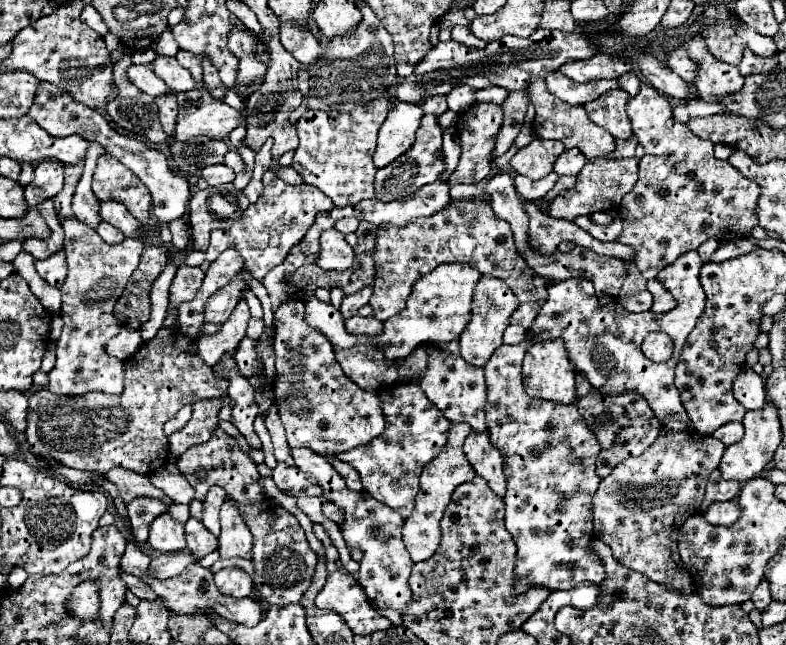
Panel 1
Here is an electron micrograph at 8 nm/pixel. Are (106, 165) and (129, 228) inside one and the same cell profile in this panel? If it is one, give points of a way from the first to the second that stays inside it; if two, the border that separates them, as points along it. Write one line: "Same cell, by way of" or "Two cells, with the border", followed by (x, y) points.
Two cells, with the border (99, 200), (115, 199), (116, 201), (123, 203), (128, 208), (128, 211), (131, 212), (131, 214), (138, 220), (139, 223)

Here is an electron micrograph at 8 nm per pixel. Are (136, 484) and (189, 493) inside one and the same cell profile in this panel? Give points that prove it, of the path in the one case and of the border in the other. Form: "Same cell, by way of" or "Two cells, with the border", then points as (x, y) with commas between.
Two cells, with the border (150, 475), (151, 482), (157, 488), (160, 488), (160, 491), (163, 491), (164, 495), (167, 495), (168, 499), (171, 499), (174, 503)

